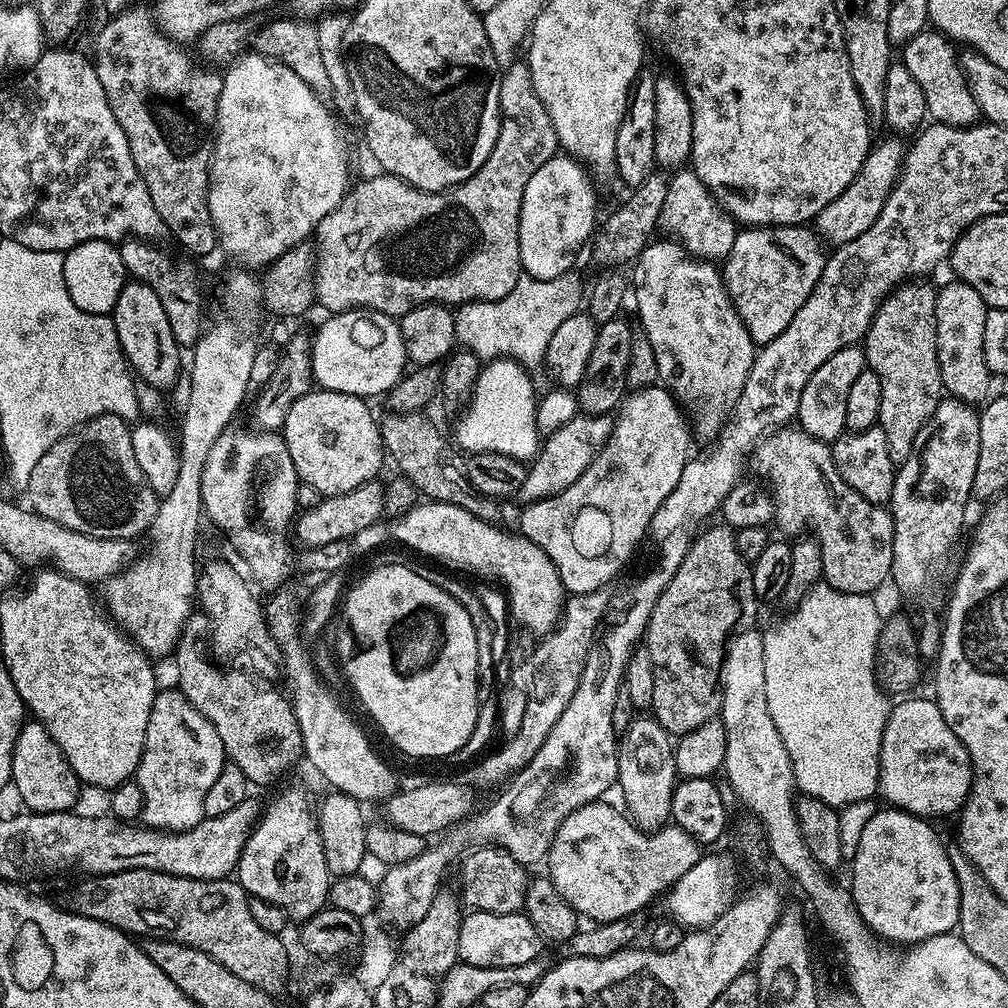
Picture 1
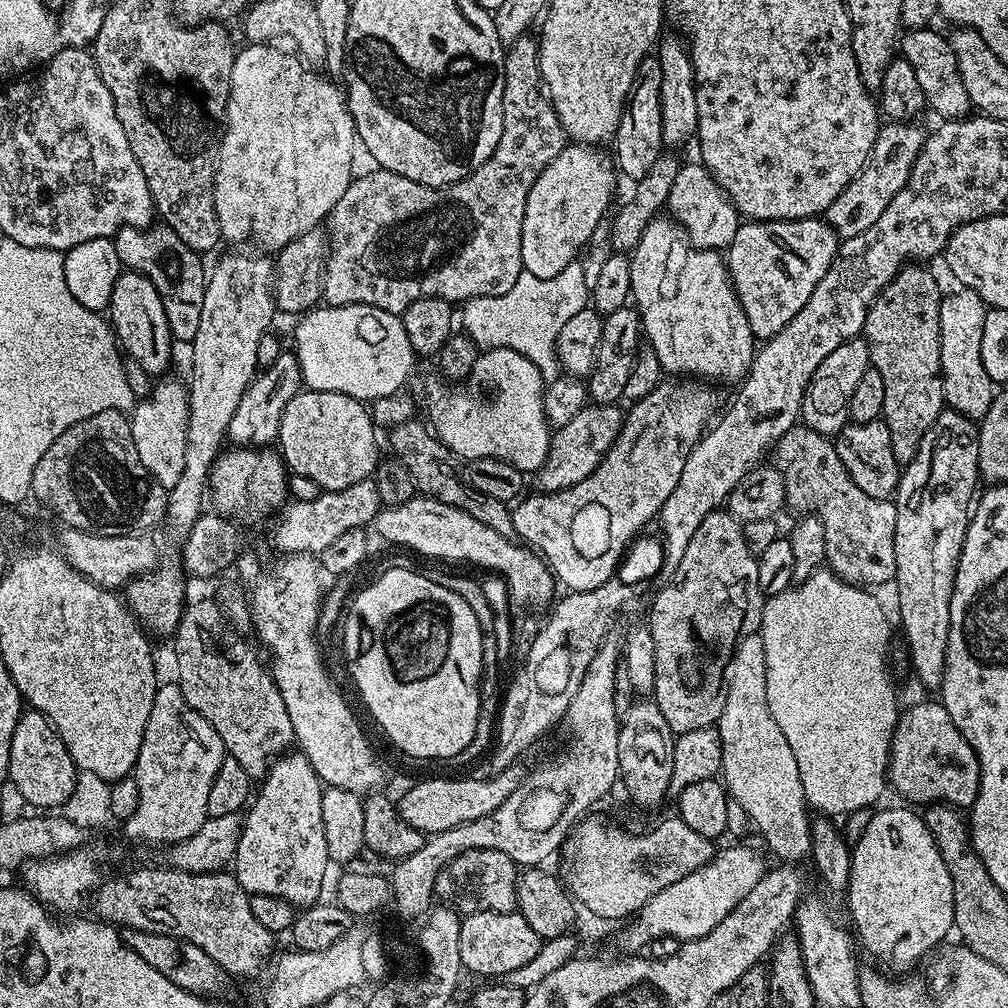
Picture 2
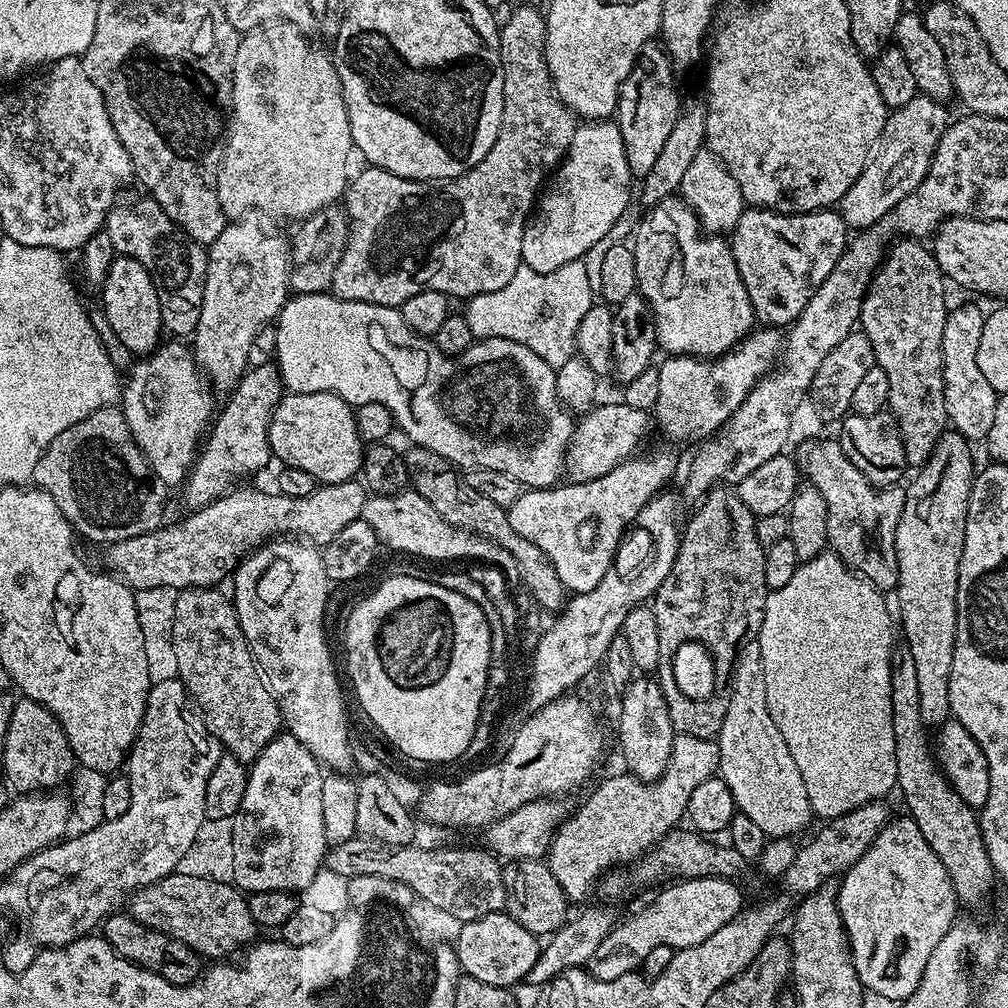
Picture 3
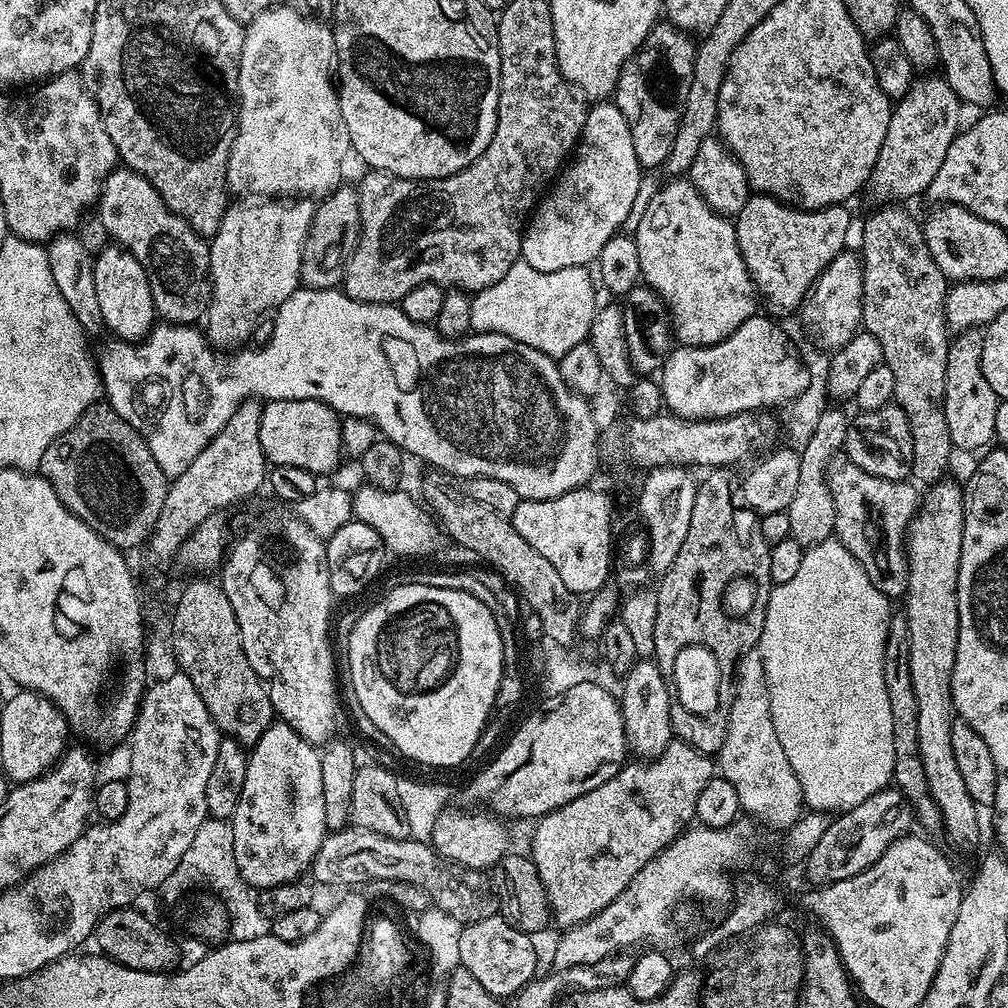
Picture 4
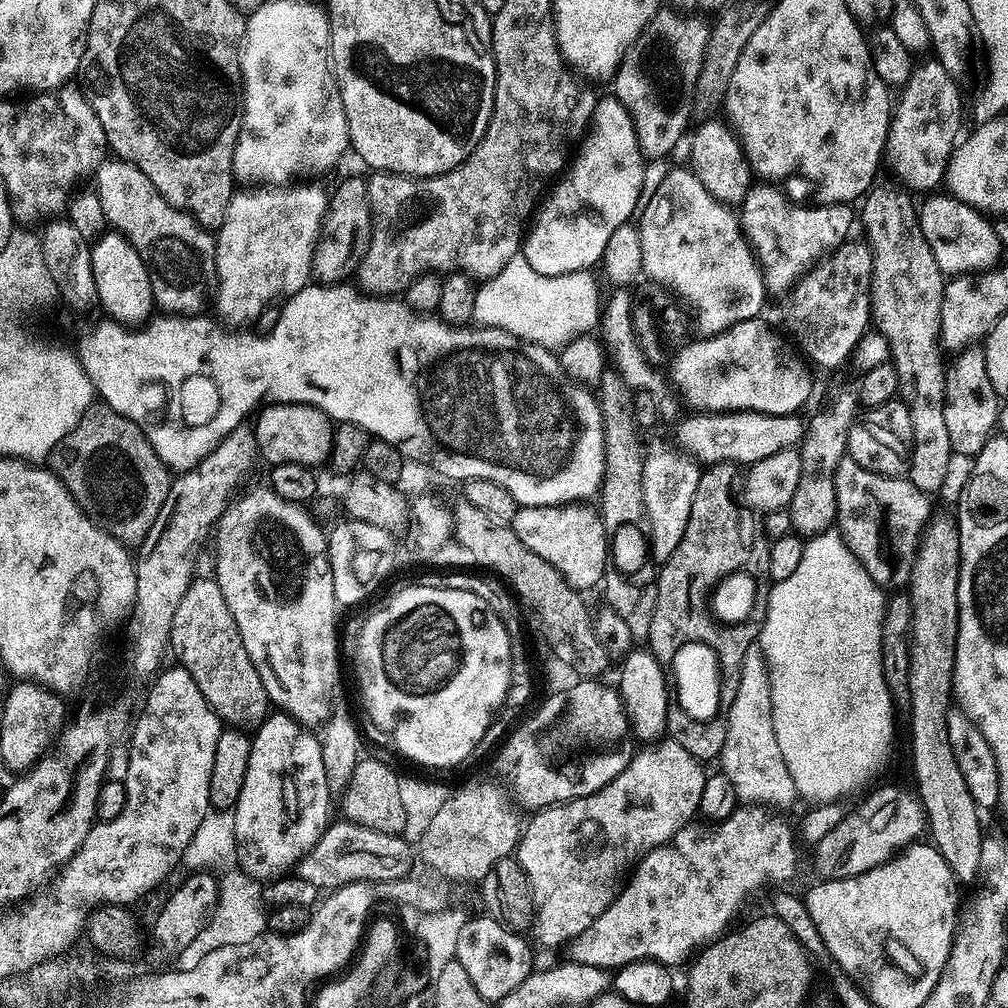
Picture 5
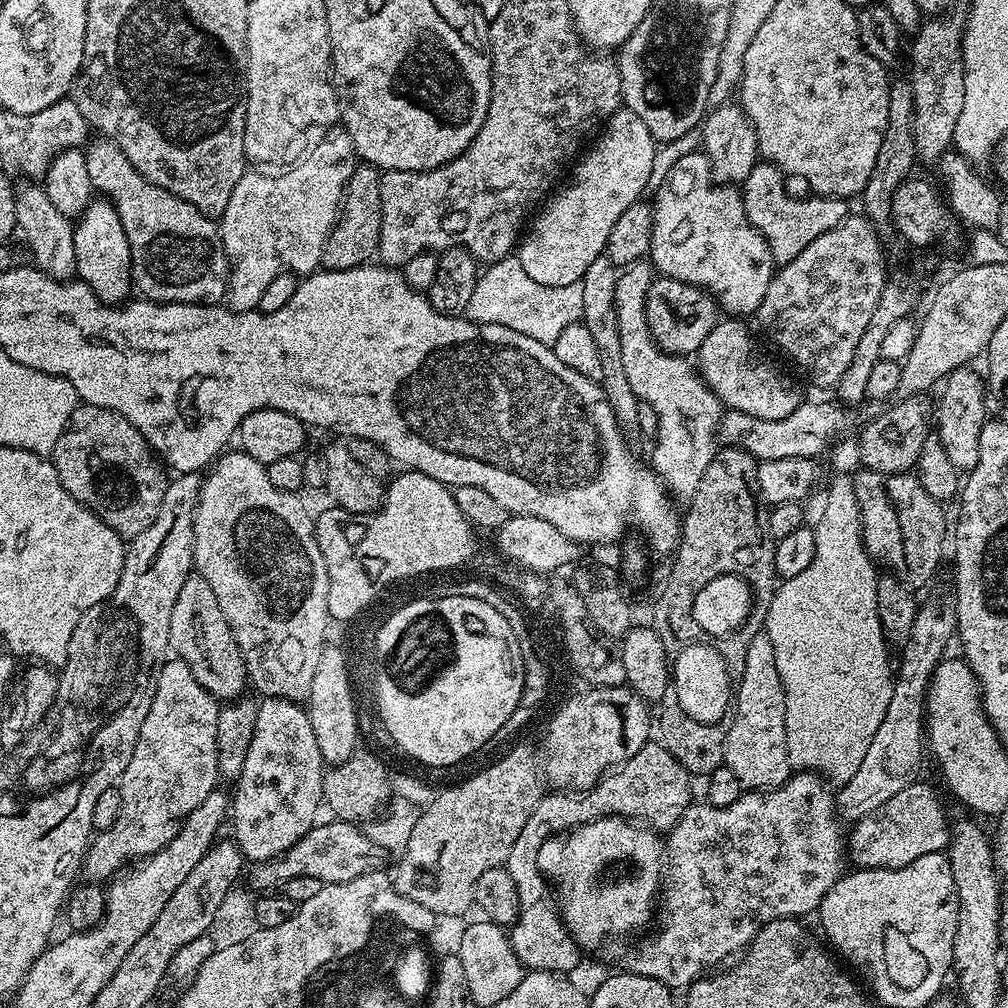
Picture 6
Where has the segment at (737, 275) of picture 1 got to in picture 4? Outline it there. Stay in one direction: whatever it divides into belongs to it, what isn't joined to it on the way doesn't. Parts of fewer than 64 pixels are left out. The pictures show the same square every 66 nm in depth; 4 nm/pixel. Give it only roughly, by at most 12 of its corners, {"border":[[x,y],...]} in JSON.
{"border":[[749,195],[734,217],[756,296],[797,311],[845,251],[844,204]]}

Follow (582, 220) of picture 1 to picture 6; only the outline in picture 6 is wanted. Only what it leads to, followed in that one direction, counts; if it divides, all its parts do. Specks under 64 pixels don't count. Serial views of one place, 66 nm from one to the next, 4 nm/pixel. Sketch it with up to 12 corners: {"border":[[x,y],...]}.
{"border":[[621,106],[519,241],[542,286],[578,284],[648,192],[658,141]]}

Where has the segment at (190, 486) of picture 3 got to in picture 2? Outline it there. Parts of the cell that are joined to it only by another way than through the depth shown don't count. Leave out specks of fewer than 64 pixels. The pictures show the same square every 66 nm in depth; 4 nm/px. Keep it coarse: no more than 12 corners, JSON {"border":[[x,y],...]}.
{"border":[[295,355],[257,371],[230,418],[236,446],[266,446],[302,390]]}

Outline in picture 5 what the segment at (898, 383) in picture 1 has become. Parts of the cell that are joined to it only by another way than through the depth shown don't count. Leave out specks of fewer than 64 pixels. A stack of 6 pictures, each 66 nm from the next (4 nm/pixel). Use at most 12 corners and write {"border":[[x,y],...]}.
{"border":[[895,179],[858,220],[871,319],[910,410],[918,490],[954,461],[936,350],[946,276]]}

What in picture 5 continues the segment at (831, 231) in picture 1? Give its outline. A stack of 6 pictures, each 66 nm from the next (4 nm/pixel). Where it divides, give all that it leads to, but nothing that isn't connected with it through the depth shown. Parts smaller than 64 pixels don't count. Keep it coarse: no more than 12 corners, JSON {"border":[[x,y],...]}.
{"border":[[929,58],[899,89],[887,151],[913,193],[945,183],[957,77]]}

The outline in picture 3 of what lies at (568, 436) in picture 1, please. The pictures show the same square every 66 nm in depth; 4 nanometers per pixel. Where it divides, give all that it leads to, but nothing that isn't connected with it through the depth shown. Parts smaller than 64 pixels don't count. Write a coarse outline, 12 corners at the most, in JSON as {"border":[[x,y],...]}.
{"border":[[597,403],[579,417],[564,476],[581,484],[629,459],[649,413]]}

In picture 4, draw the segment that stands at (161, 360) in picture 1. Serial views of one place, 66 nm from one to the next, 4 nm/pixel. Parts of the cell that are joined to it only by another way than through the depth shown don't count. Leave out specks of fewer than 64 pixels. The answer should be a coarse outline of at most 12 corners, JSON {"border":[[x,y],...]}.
{"border":[[125,248],[92,261],[113,337],[139,342],[158,317],[146,270]]}

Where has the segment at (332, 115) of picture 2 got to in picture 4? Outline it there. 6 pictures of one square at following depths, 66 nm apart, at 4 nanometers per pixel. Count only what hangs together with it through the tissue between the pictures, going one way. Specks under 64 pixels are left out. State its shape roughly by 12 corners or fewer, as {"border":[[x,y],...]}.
{"border":[[261,10],[226,166],[240,198],[323,198],[352,143],[327,23]]}

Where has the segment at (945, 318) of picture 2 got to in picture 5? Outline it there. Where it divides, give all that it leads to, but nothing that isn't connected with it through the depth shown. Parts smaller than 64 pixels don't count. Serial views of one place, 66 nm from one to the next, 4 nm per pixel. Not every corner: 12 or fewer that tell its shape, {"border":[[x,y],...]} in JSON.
{"border":[[983,347],[944,373],[946,430],[957,457],[975,458],[1002,404]]}

